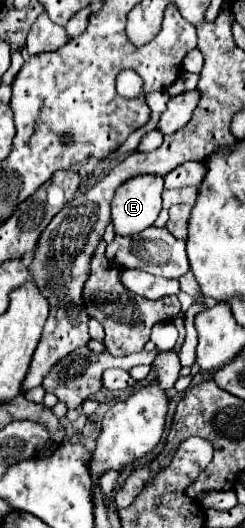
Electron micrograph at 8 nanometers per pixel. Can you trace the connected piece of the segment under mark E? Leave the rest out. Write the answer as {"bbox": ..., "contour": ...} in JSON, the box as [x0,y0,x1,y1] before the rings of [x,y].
{"bbox":[111,176,161,236],"contour":[[[135,176],[117,188],[111,200],[111,222],[117,236],[133,236],[149,228],[161,212],[161,176]]]}

